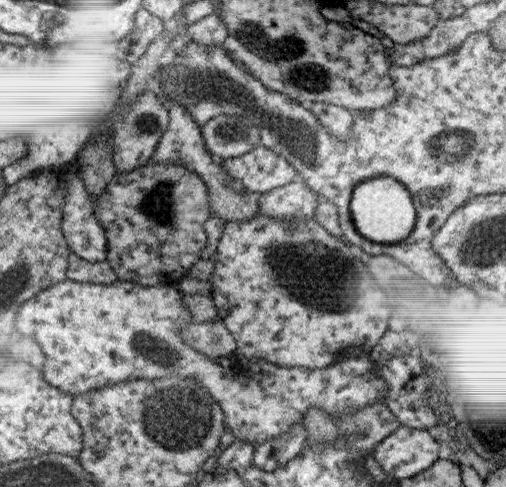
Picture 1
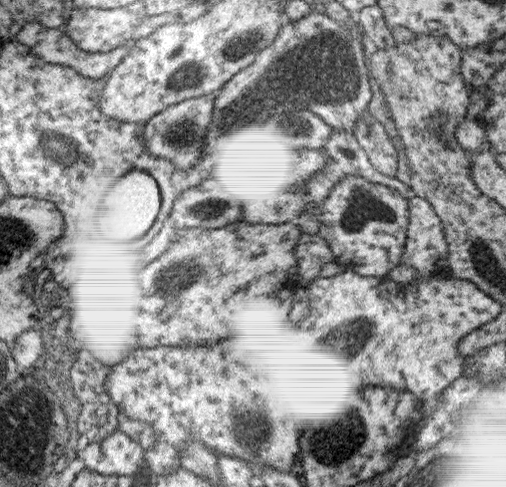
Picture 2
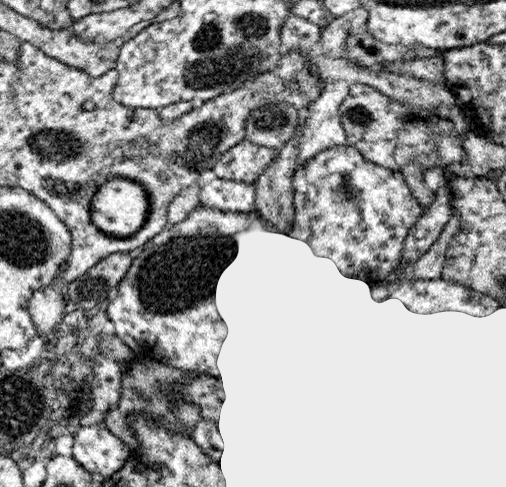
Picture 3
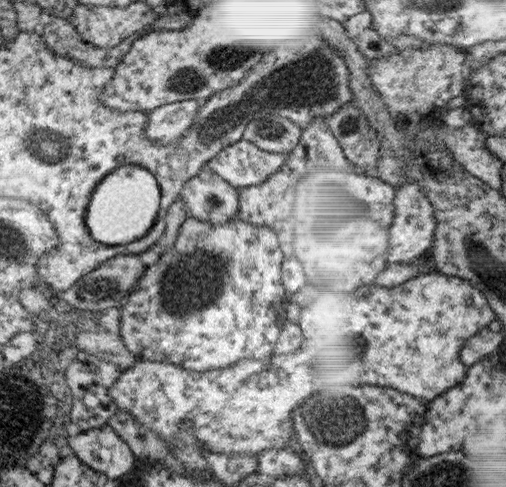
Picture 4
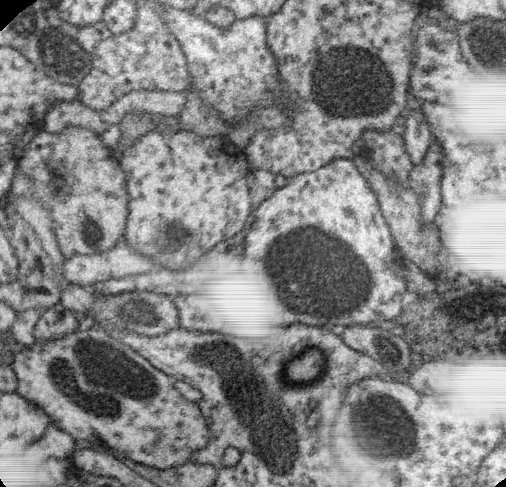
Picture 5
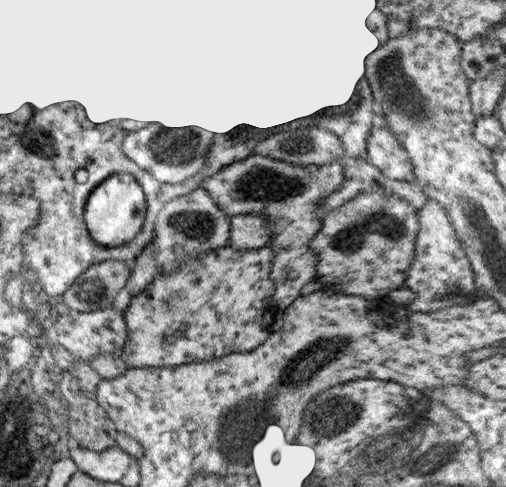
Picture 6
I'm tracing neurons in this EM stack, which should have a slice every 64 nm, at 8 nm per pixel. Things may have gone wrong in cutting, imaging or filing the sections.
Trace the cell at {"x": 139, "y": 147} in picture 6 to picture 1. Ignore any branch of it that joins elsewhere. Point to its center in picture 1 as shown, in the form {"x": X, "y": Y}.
{"x": 337, "y": 121}

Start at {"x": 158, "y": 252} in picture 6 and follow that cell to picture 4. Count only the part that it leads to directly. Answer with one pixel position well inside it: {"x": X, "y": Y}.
{"x": 208, "y": 196}

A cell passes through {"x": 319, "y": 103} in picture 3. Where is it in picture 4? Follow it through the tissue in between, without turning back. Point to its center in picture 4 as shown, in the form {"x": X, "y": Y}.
{"x": 316, "y": 150}

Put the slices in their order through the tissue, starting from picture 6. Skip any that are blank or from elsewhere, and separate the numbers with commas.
6, 2, 4, 1, 3, 5

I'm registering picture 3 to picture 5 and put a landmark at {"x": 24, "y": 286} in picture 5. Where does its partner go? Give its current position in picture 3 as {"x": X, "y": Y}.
{"x": 350, "y": 35}

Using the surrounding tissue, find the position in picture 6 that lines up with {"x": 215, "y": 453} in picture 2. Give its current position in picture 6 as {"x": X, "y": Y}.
{"x": 212, "y": 468}

